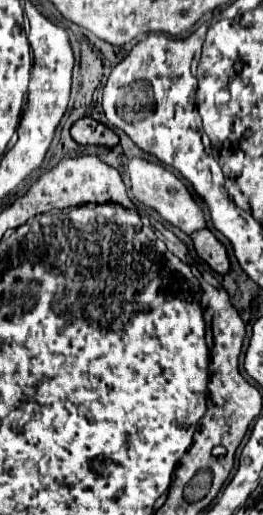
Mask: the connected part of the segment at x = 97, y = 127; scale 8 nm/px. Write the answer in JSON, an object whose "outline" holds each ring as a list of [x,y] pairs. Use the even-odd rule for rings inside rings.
{"outline":[[[82,117],[72,125],[72,137],[80,145],[104,145],[114,147],[118,143],[118,135],[106,125],[94,121],[92,117]]]}

